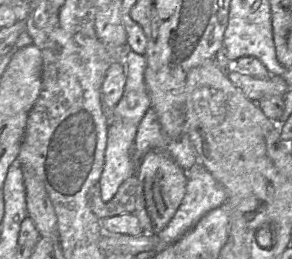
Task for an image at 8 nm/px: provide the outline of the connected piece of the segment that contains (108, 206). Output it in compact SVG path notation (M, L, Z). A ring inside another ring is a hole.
M136 174L130 176L120 185L115 196L106 203L101 199L99 183L95 184L88 192L90 209L99 219L122 214L134 214L137 184Z

